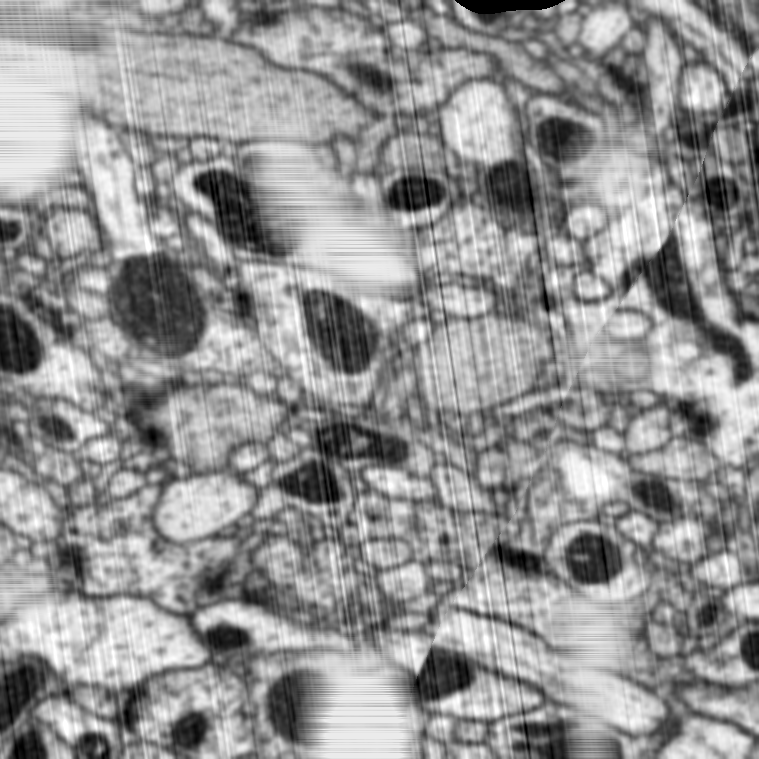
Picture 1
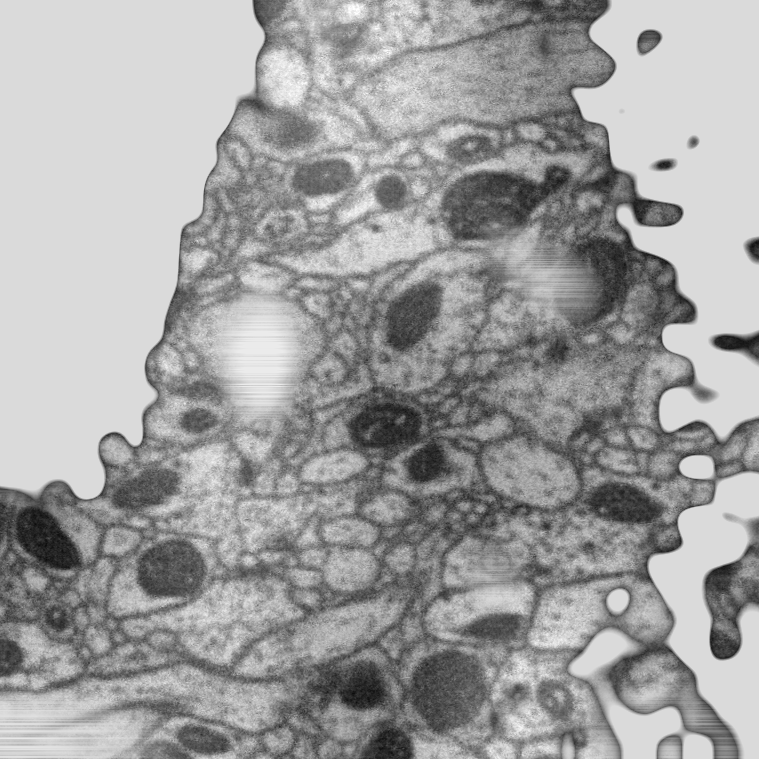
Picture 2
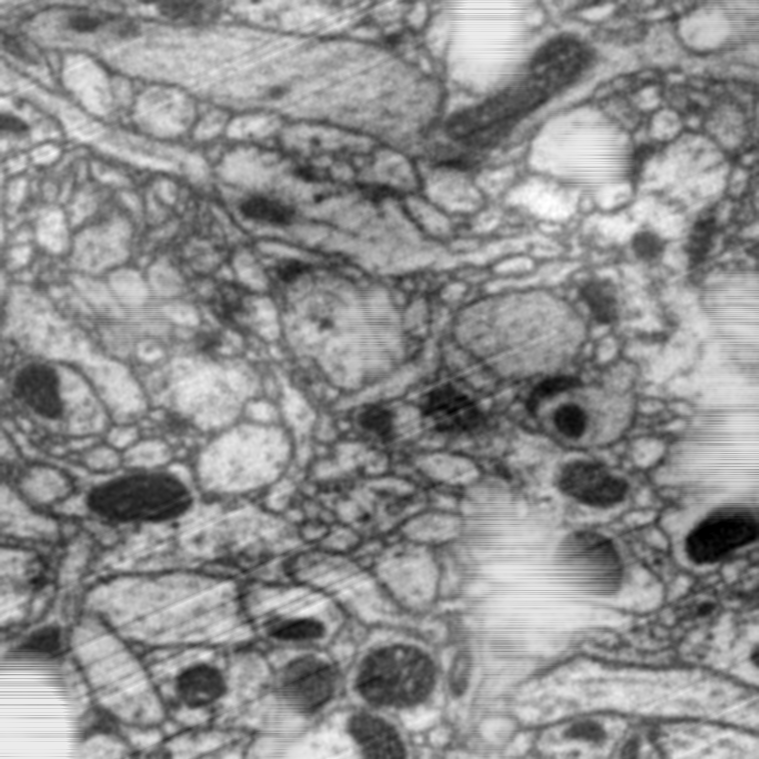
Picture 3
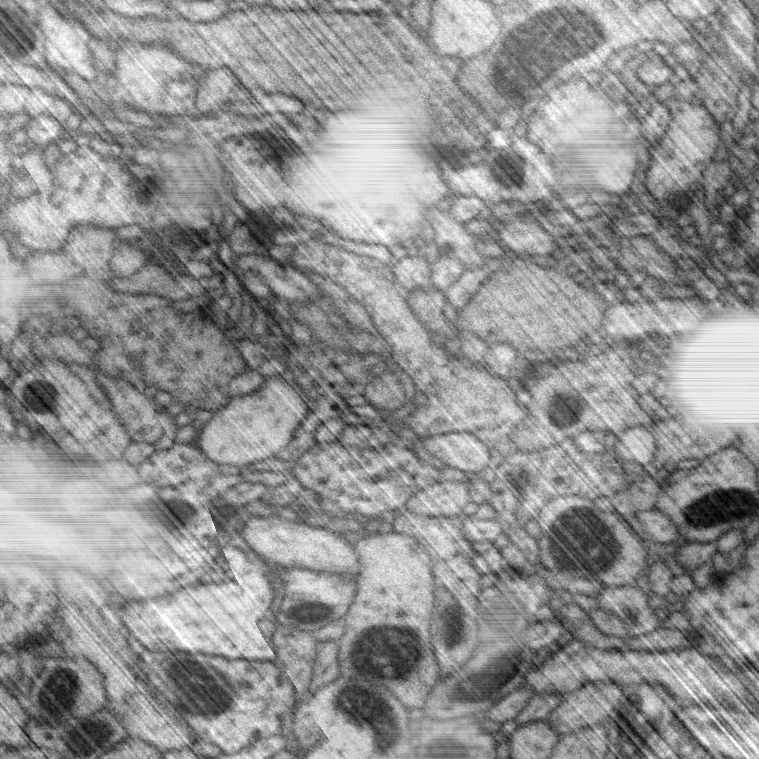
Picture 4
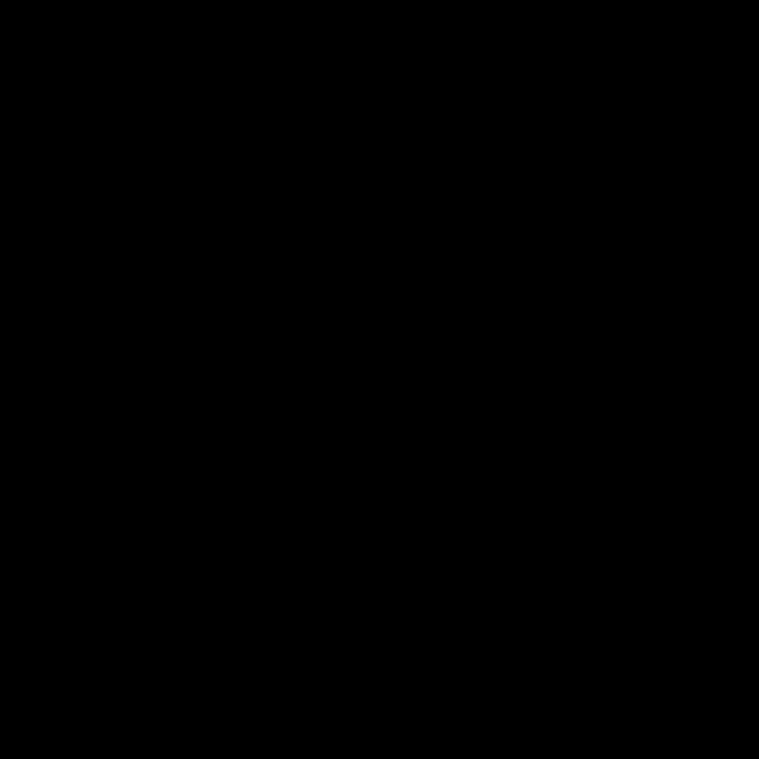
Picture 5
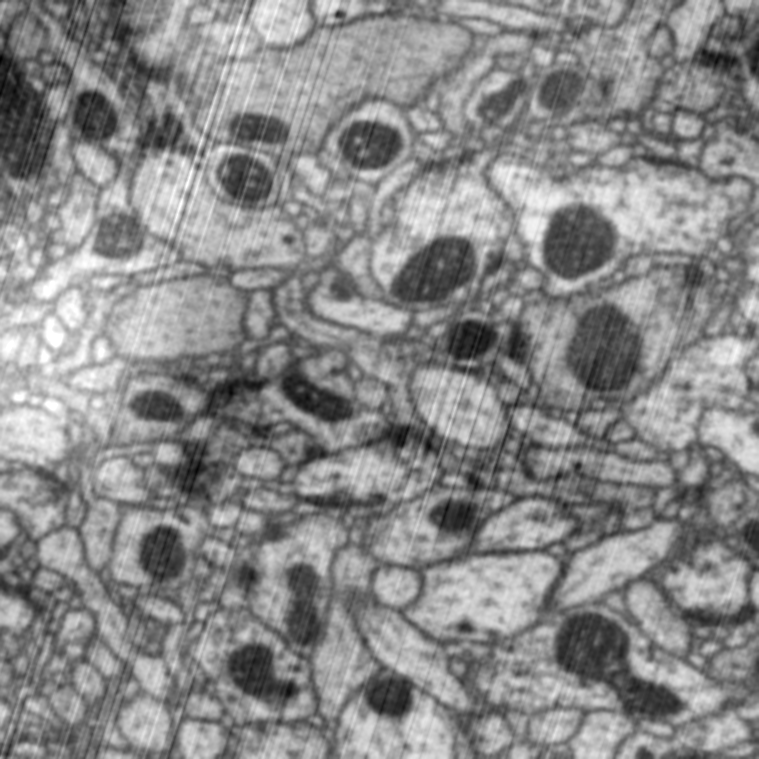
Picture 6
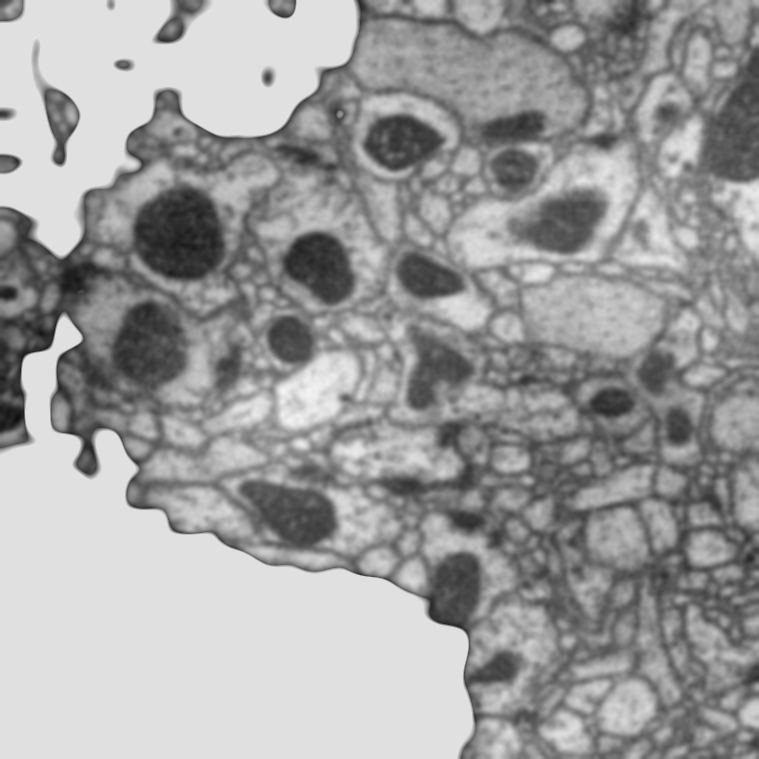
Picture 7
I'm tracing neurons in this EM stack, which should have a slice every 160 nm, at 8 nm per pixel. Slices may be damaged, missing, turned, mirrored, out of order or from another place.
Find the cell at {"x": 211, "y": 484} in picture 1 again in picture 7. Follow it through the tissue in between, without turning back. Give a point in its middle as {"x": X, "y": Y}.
{"x": 323, "y": 387}

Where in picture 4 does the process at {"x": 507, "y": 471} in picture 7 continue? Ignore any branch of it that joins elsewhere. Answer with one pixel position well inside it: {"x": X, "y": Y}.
{"x": 463, "y": 451}

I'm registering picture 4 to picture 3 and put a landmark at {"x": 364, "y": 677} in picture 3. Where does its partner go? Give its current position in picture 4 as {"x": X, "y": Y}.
{"x": 354, "y": 659}

